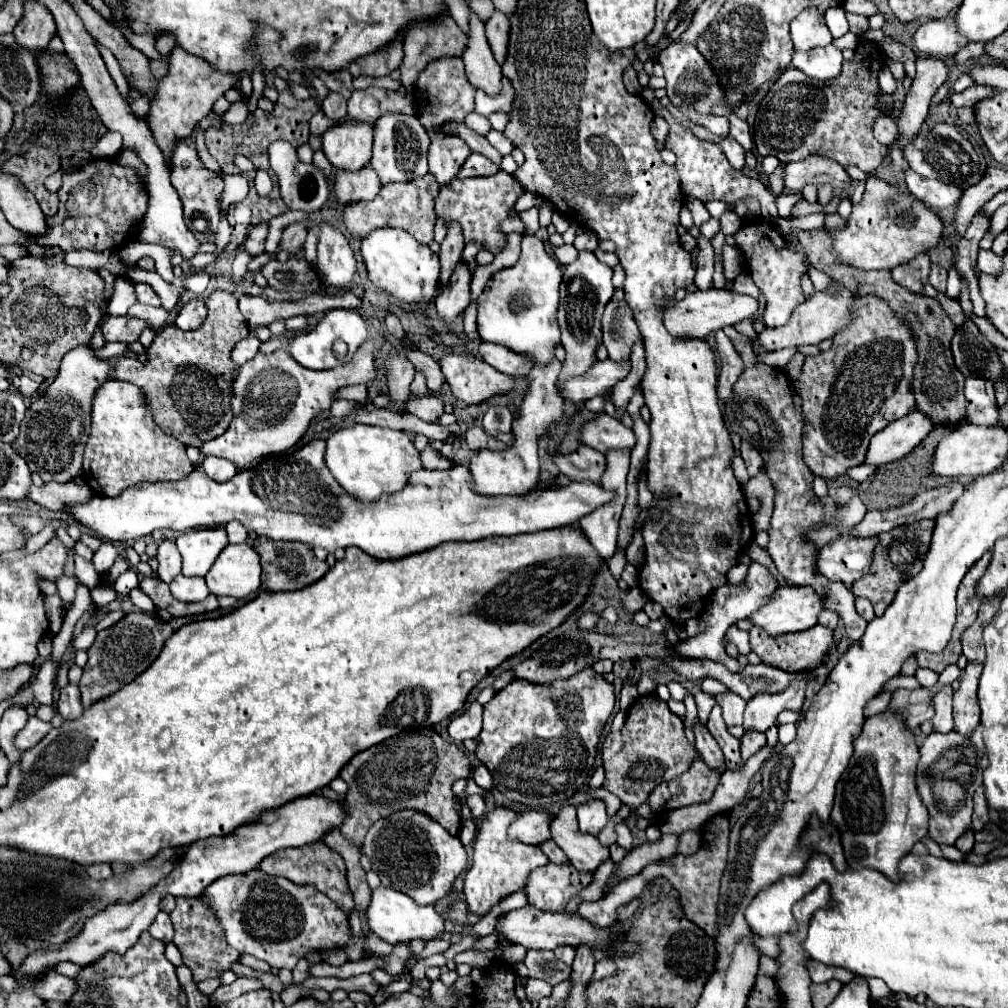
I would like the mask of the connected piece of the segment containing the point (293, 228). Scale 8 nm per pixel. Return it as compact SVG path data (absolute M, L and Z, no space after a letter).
M291 223L291 225L287 225L283 229L279 249L285 251L285 253L289 253L289 255L295 255L303 247L305 237L307 237L307 229L301 223Z

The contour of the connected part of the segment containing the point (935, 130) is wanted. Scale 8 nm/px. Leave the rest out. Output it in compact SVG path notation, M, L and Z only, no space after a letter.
M935 125L929 131L921 131L913 141L905 145L905 159L909 167L919 173L921 177L929 179L941 179L943 183L953 183L961 189L967 189L975 183L979 183L981 175L987 169L985 157L979 153L979 149L955 127L955 125Z

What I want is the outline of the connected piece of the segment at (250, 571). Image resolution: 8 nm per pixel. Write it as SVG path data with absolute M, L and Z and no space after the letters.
M247 543L227 545L205 575L205 581L213 595L243 599L261 585L259 555Z

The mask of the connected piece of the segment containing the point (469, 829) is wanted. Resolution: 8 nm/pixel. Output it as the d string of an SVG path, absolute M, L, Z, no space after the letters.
M473 819L463 821L461 823L461 831L459 831L459 839L463 841L463 845L469 845L473 841L473 837L475 837L475 823L473 823Z

